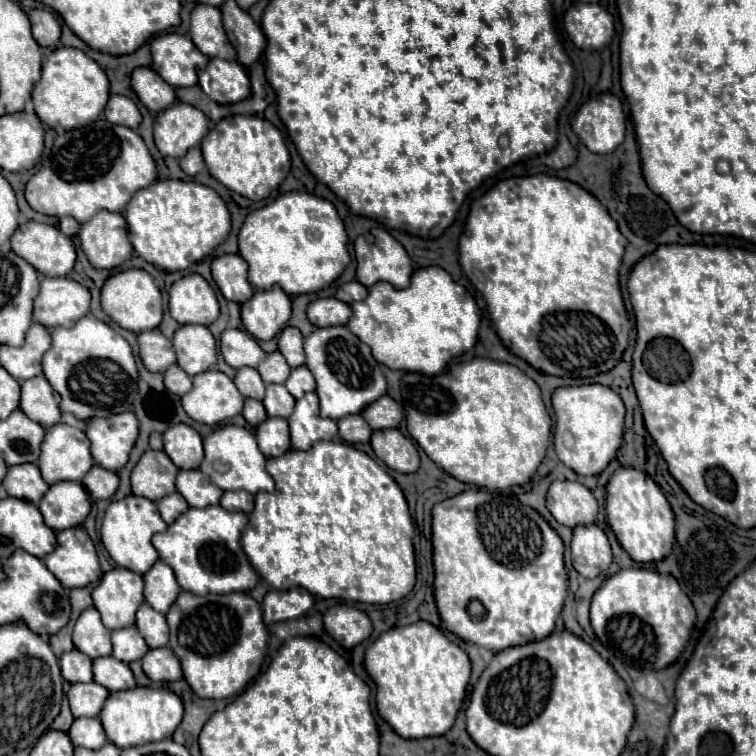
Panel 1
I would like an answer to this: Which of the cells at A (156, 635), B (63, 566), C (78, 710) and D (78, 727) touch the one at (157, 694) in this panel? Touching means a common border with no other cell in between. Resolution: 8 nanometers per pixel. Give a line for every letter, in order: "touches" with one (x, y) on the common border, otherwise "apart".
A: apart
B: apart
C: touches (104, 704)
D: touches (103, 728)

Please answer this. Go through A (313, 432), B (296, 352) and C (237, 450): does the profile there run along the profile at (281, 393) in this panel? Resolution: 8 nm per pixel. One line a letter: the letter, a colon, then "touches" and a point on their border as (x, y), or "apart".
A: touches (293, 409)
B: apart
C: apart

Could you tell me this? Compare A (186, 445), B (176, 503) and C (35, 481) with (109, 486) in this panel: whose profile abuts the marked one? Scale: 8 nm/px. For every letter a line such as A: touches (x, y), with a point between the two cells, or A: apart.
A: apart
B: apart
C: apart

